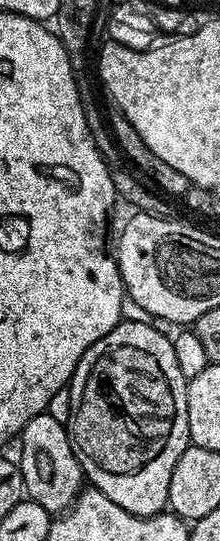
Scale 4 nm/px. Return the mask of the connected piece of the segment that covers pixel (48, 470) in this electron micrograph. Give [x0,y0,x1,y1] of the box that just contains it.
[20,413,84,513]

